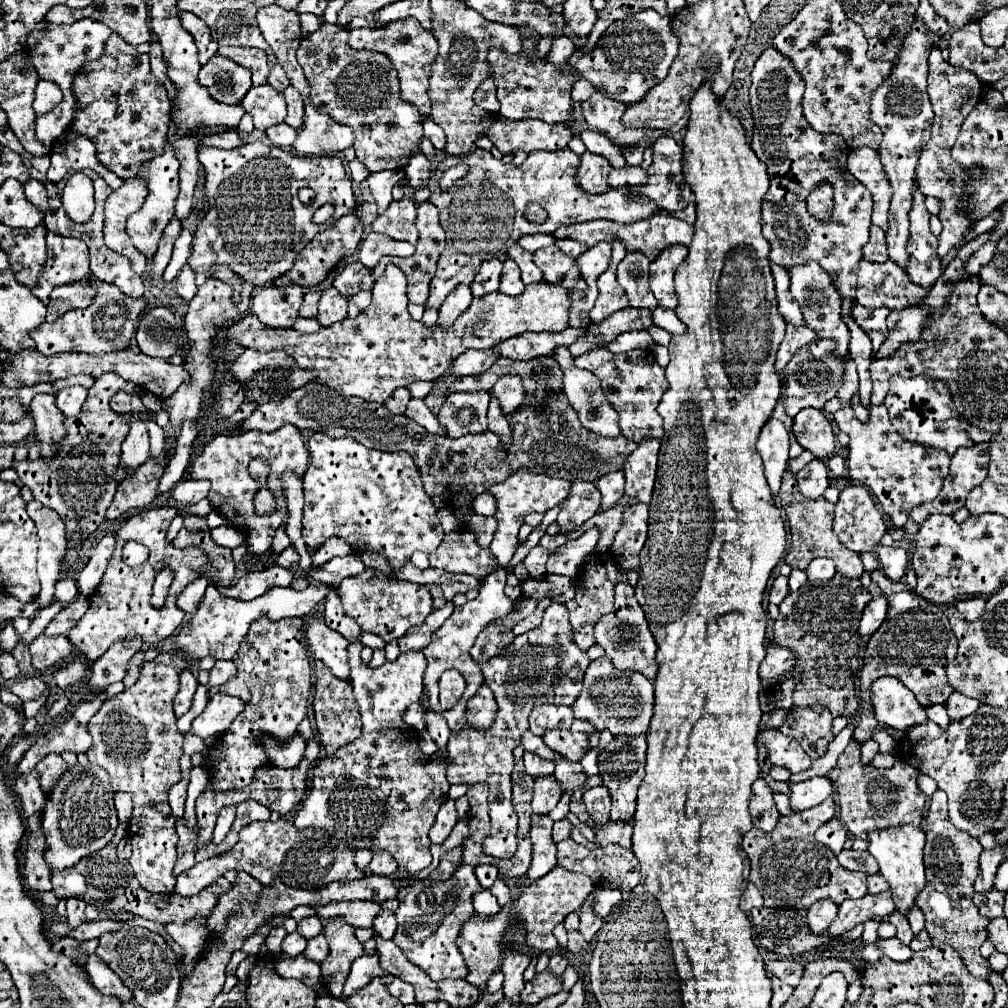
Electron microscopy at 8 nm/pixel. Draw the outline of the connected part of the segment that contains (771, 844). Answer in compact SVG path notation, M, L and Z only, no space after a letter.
M827 798L819 806L797 812L793 816L781 816L771 832L751 828L743 836L743 850L751 860L749 880L763 892L767 908L797 908L809 910L817 900L833 900L841 904L847 898L863 898L867 894L867 874L851 872L839 866L835 854L815 842L813 834L819 826L835 816L835 800Z

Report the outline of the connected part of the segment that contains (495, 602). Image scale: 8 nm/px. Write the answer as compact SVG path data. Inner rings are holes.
M497 568L493 574L489 574L489 576L483 580L483 586L481 586L477 598L471 600L471 602L467 602L465 606L455 606L453 614L443 622L443 626L433 632L431 644L429 644L427 648L423 648L423 654L425 654L425 658L427 658L427 672L425 672L423 682L425 682L427 694L429 694L429 706L431 706L433 712L441 714L441 716L447 720L447 724L449 724L449 728L451 728L453 734L457 734L459 730L463 730L463 726L467 724L467 720L465 720L467 700L473 698L473 694L475 694L475 692L483 686L483 682L485 682L485 680L483 680L483 674L481 674L481 668L479 668L479 662L475 662L475 660L471 658L471 654L469 654L471 646L475 644L477 634L479 634L489 622L493 622L493 620L497 620L497 618L503 618L503 616L511 614L513 610L517 610L517 608L515 608L515 600L507 598L505 592L503 592L503 588L505 588L505 578L507 578L507 574L505 574L503 568ZM447 668L459 670L459 672L463 674L465 682L467 682L467 688L465 688L465 694L463 694L463 698L459 700L459 704L457 704L455 708L451 708L451 710L441 710L439 700L437 700L437 696L439 696L437 680L439 680L441 672L447 670Z

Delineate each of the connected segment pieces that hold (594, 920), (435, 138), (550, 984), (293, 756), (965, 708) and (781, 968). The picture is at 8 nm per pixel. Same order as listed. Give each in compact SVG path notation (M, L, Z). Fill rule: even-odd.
M587 898L587 900L583 902L581 910L583 910L583 912L579 914L579 918L581 918L579 932L581 932L581 936L583 936L587 942L591 942L593 936L597 934L597 930L601 928L601 922L603 922L603 920L593 914L593 910L591 910L591 898Z
M427 116L427 118L423 120L423 132L425 132L425 138L429 138L437 150L443 150L443 146L445 146L445 134L443 134L443 130L431 120L431 116Z
M543 970L541 974L535 974L531 982L527 982L525 990L521 992L521 1000L527 1002L529 1006L537 1004L539 1000L553 996L561 990L561 978L553 976L549 970Z
M297 736L291 742L283 742L283 744L273 742L271 738L269 740L265 738L265 748L267 748L269 760L275 766L287 770L287 768L295 768L301 762L301 758L305 754L305 738Z
M953 692L953 694L949 696L949 700L947 700L945 706L947 706L947 710L949 710L949 718L953 718L953 720L963 720L963 718L967 718L967 716L971 716L971 714L977 712L979 702L977 702L975 698L969 698L969 696L963 696L963 694L959 694L959 692Z
M777 958L777 960L769 960L765 964L767 972L771 972L773 976L781 978L785 984L789 986L797 986L799 978L803 974L803 964L793 960L793 958Z

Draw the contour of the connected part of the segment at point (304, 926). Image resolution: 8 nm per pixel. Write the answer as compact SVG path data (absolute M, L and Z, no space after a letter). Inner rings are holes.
M311 916L311 918L303 918L299 924L297 924L297 932L303 936L303 938L315 938L317 934L321 934L323 930L323 922L317 918L317 916Z

